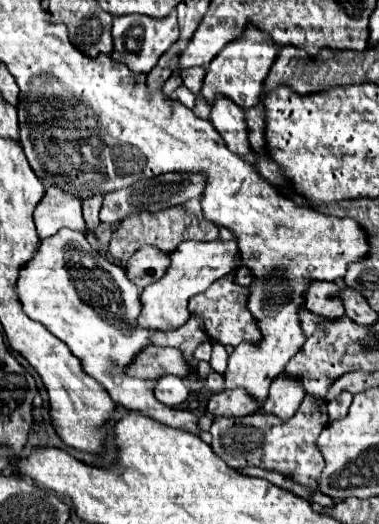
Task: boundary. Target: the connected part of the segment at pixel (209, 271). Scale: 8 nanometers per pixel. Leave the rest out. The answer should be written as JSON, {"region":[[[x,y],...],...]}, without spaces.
{"region":[[[230,239],[230,241],[210,241],[210,243],[202,243],[202,241],[184,241],[178,245],[178,249],[174,253],[170,253],[170,269],[166,271],[166,275],[148,285],[142,293],[142,313],[138,317],[138,327],[150,329],[150,331],[170,331],[170,329],[178,329],[180,325],[184,325],[190,319],[190,311],[188,311],[188,301],[190,297],[206,291],[216,279],[222,279],[226,275],[230,275],[234,269],[238,269],[238,241]]]}

